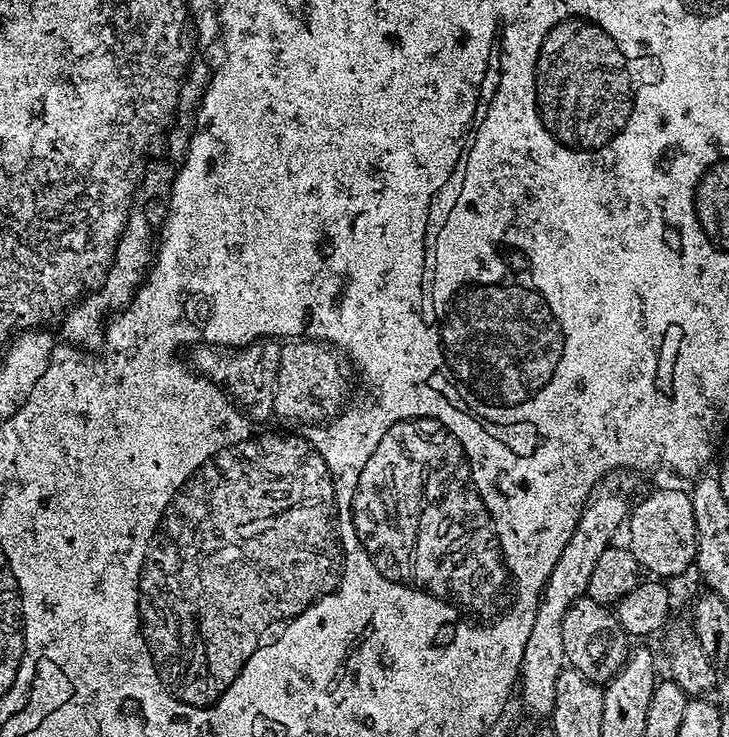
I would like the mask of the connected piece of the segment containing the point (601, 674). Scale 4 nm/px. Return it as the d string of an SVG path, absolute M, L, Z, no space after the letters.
M586 594L575 600L562 618L562 646L565 661L587 678L607 682L618 674L630 651L630 637L609 605L591 600Z

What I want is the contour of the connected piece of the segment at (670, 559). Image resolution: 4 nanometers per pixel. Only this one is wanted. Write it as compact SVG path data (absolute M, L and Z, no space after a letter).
M660 488L652 492L640 505L631 509L626 520L628 540L626 547L632 551L641 569L648 568L653 577L680 576L693 567L696 558L696 523L692 497L680 488Z

